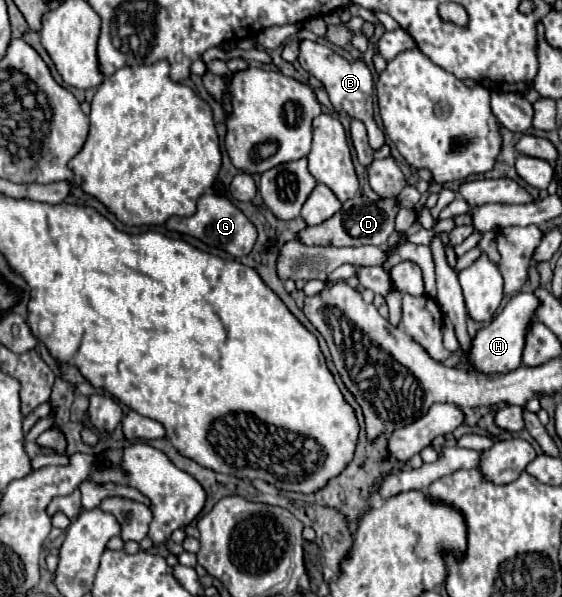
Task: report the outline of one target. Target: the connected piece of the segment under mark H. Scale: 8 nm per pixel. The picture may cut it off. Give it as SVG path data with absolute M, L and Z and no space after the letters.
M534 293L514 295L508 301L508 305L502 309L502 313L496 315L488 327L482 327L478 335L472 339L472 355L468 355L468 363L482 373L508 373L518 369L522 365L526 335L530 331L532 321L536 319L538 305L540 305L540 299Z

